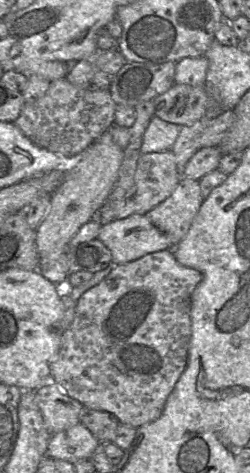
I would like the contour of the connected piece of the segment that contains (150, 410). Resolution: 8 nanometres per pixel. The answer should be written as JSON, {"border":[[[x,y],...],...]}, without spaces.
{"border":[[[173,250],[154,252],[135,261],[115,266],[98,285],[87,290],[78,299],[74,319],[68,329],[62,333],[60,348],[51,362],[50,382],[57,384],[62,391],[79,401],[83,406],[94,410],[107,411],[113,414],[120,423],[130,425],[135,429],[159,418],[168,397],[187,366],[191,338],[193,294],[201,280],[202,274],[199,271],[184,267],[177,262]]]}

